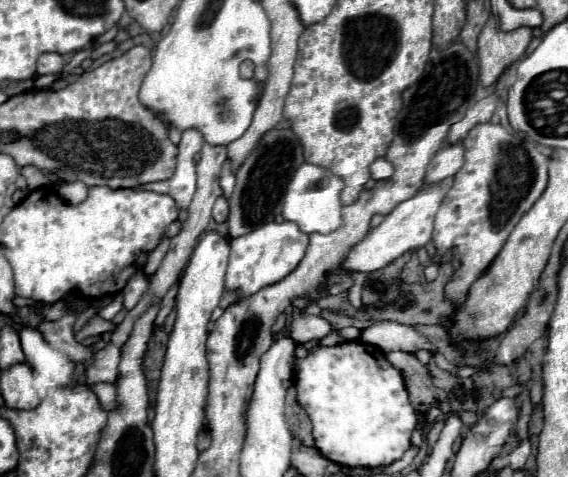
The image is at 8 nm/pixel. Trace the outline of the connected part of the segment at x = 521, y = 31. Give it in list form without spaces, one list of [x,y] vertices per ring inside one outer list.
[[[491,16],[479,36],[479,76],[483,86],[495,84],[501,72],[521,58],[527,44],[531,42],[531,28],[521,26],[509,32],[503,32],[497,24],[497,18]]]

